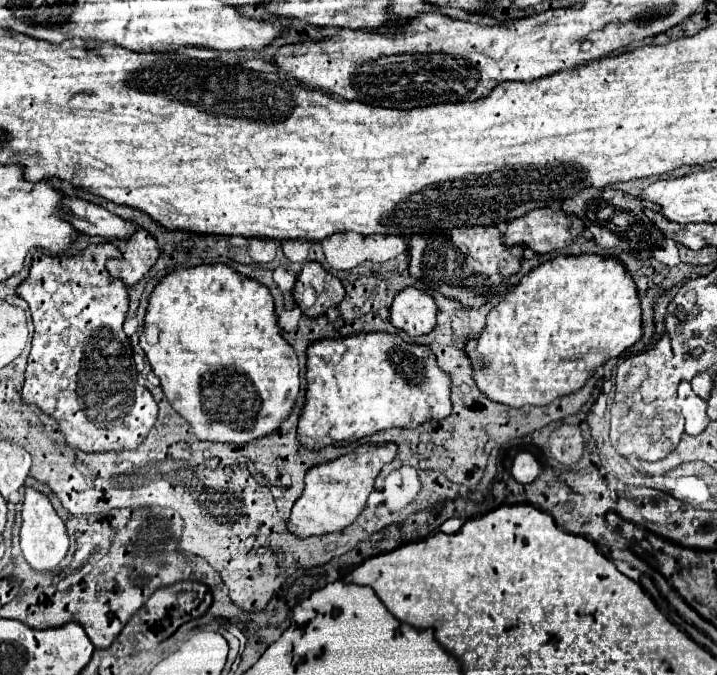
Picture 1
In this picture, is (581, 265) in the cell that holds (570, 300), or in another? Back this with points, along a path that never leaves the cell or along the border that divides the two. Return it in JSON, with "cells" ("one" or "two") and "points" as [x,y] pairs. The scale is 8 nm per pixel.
{"cells":"one","points":[[573,283]]}

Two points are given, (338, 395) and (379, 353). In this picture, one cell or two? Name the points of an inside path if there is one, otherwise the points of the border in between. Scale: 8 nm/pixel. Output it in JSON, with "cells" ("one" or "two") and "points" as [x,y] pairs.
{"cells":"one","points":[[341,403],[361,381]]}

